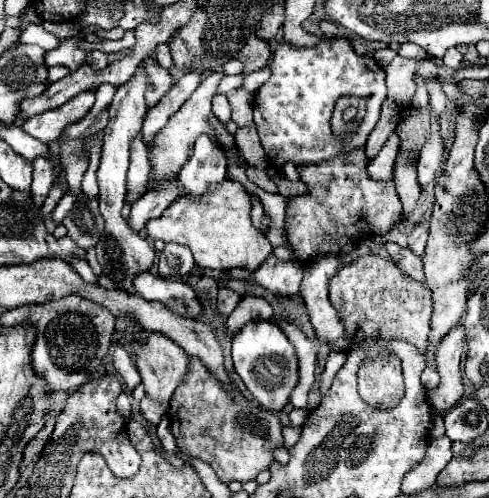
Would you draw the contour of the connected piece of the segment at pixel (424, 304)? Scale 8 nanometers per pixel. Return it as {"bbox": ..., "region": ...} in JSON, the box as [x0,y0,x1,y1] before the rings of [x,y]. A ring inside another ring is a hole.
{"bbox":[328,255,432,353],"region":[[[364,255],[330,279],[328,293],[330,303],[336,307],[338,317],[344,323],[344,343],[332,343],[332,351],[348,353],[364,341],[402,339],[412,343],[420,353],[426,353],[432,313],[430,289],[402,273],[394,261],[378,255]]]}

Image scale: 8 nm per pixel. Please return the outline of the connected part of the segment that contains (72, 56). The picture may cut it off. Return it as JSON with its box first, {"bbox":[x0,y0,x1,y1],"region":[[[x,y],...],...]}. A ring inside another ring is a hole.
{"bbox":[46,39,86,71],"region":[[[64,39],[58,49],[52,49],[46,53],[46,65],[64,65],[70,71],[76,71],[80,65],[84,65],[86,51],[78,47],[78,39]]]}

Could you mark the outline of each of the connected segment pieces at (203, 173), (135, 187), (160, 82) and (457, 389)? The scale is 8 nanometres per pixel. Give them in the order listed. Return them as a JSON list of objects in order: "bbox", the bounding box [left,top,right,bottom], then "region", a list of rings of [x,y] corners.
[{"bbox":[178,135,228,195],"region":[[[200,135],[196,139],[190,161],[178,175],[182,193],[200,195],[202,191],[206,191],[208,183],[220,183],[226,177],[226,165],[228,161],[224,155],[224,147],[210,135]]]},{"bbox":[128,133,148,203],"region":[[[142,133],[136,135],[130,145],[130,169],[128,169],[128,203],[136,201],[146,185],[148,175],[148,147],[144,143]]]},{"bbox":[146,59,172,107],"region":[[[150,59],[146,63],[146,73],[148,73],[148,79],[150,79],[150,87],[146,89],[146,103],[148,103],[148,107],[152,107],[172,87],[172,75],[170,75],[168,69],[160,67],[154,59]]]},{"bbox":[428,327,464,415],"region":[[[454,327],[450,335],[436,347],[436,369],[440,385],[428,391],[428,403],[436,415],[454,409],[464,399],[464,383],[460,371],[464,347],[464,327]]]}]

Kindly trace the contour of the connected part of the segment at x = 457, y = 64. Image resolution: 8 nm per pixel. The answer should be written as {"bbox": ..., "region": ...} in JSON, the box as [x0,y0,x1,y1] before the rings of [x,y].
{"bbox":[442,47,464,69],"region":[[[454,47],[454,49],[448,49],[448,51],[446,51],[446,55],[442,57],[442,61],[444,61],[444,65],[450,67],[450,69],[460,69],[460,67],[464,65],[464,55]]]}

